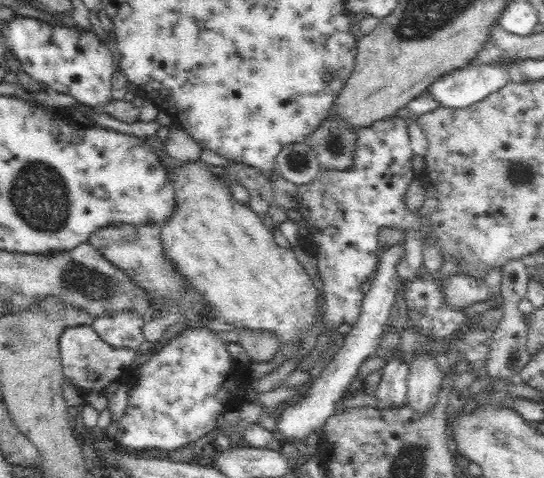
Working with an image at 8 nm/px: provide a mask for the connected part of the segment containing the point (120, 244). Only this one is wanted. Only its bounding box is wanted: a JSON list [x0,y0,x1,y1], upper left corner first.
[88,221,221,341]

